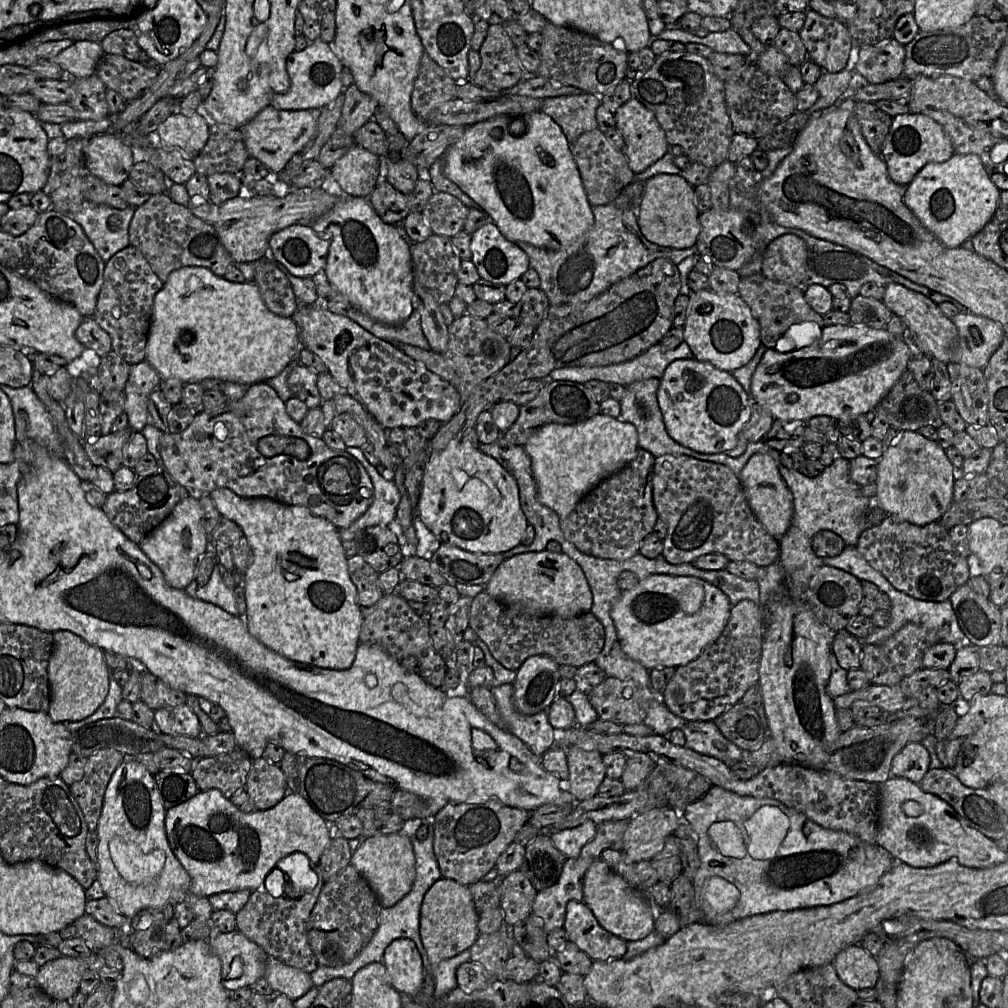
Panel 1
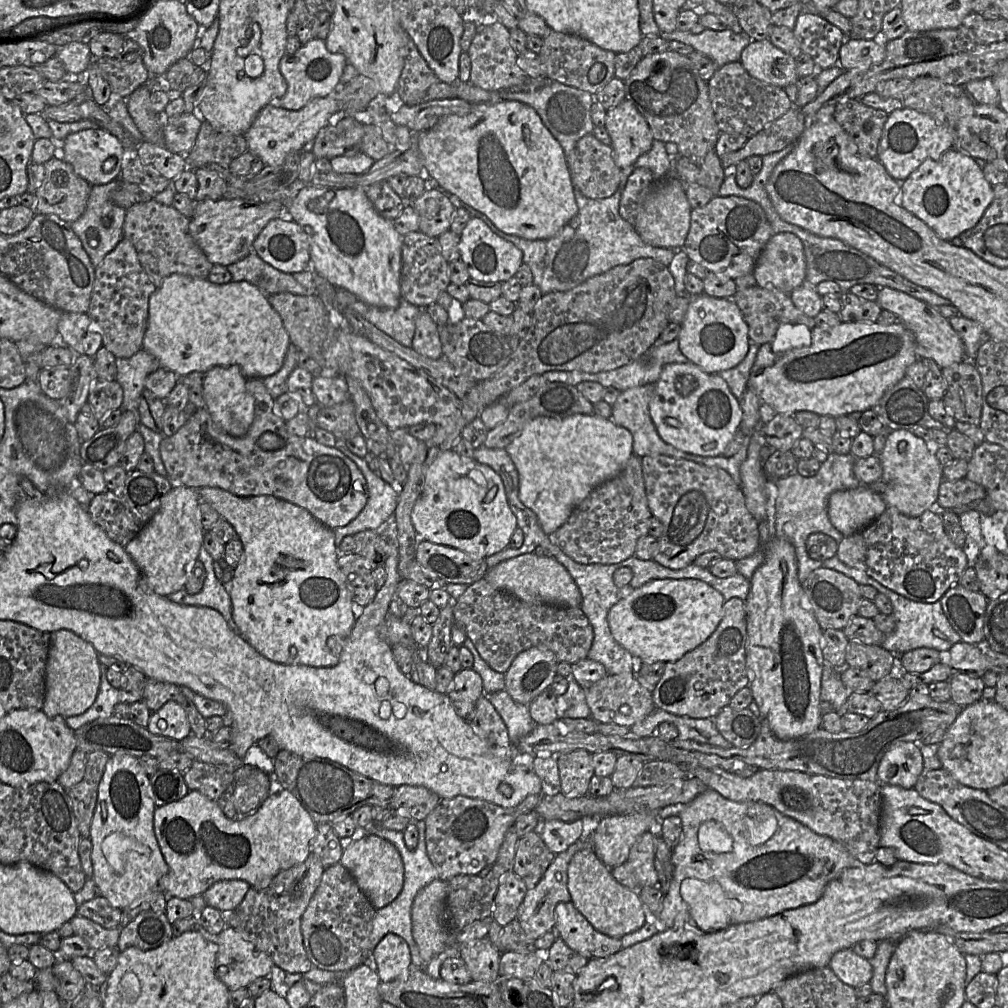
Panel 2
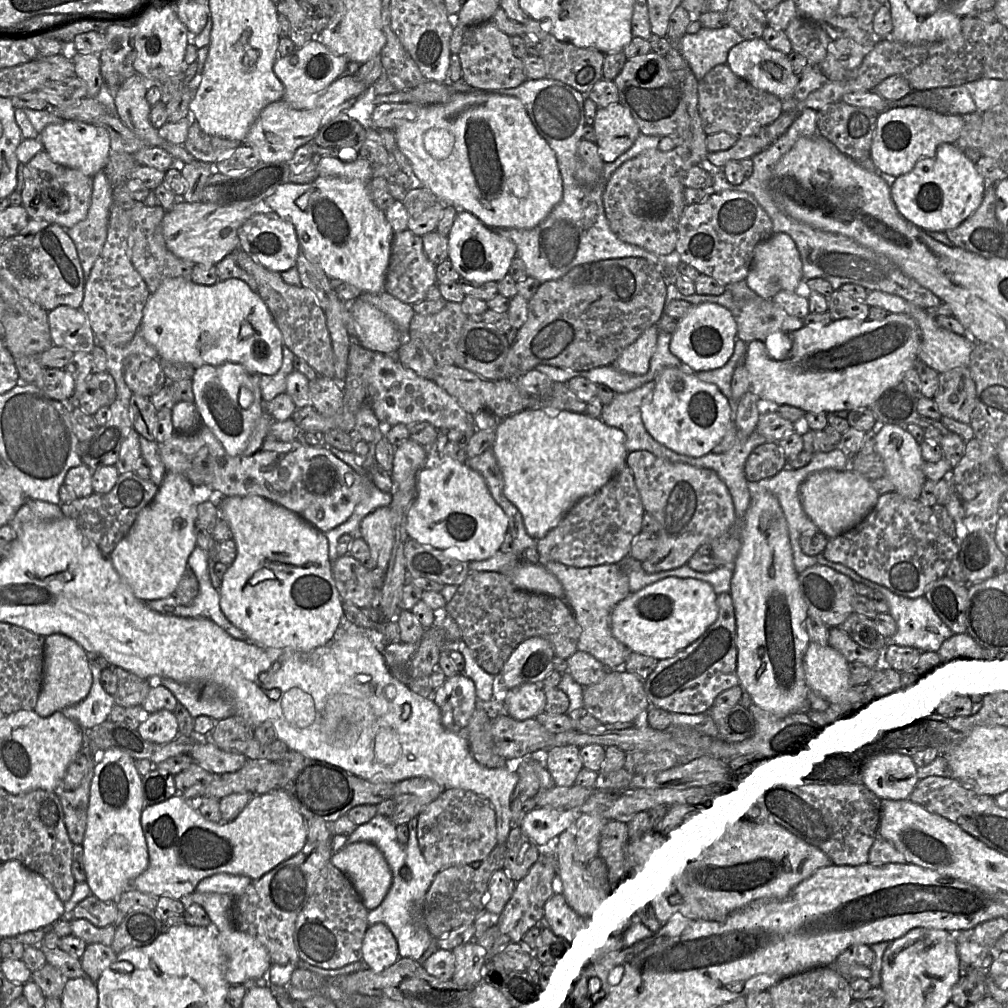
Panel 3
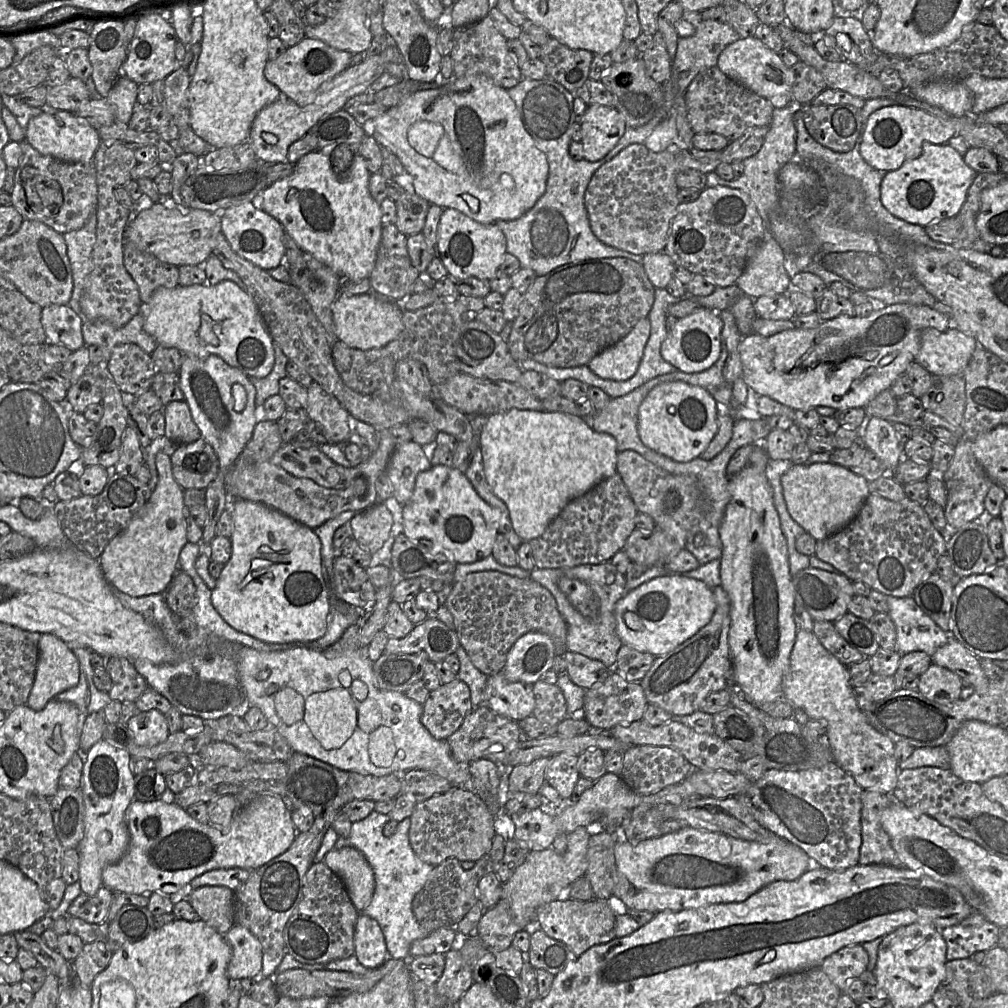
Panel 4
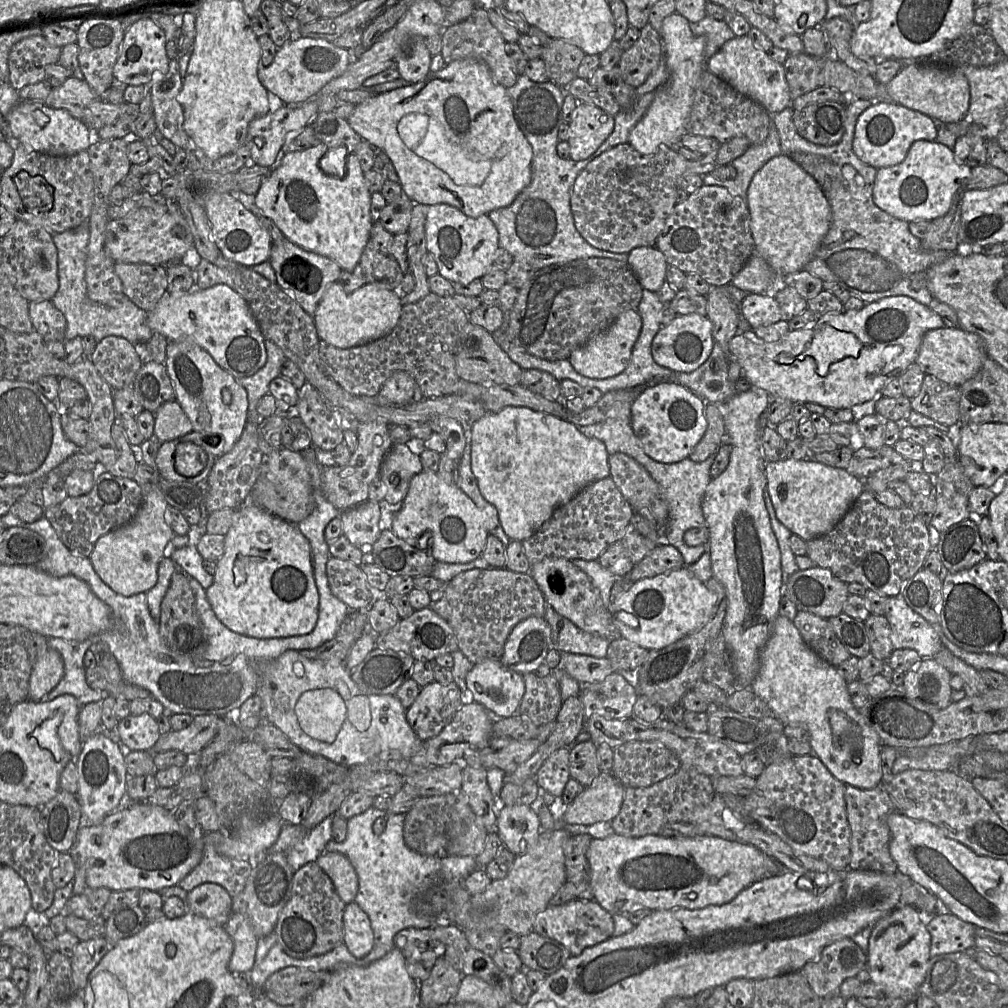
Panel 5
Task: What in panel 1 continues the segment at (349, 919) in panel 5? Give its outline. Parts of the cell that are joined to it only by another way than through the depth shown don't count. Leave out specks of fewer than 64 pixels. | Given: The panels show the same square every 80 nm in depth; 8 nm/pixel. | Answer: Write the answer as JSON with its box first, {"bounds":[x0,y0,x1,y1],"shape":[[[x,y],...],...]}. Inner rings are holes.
{"bounds":[382,939,426,996],"shape":[[[411,939],[393,940],[385,949],[382,962],[397,991],[408,996],[421,992],[426,974],[422,956]]]}

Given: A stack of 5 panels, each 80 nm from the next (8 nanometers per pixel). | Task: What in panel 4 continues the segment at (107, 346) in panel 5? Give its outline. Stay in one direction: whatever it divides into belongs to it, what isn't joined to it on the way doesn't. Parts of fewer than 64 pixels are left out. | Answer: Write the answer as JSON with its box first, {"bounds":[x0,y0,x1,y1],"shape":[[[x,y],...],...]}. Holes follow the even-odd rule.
{"bounds":[107,343,157,395],"shape":[[[133,343],[116,345],[107,361],[107,369],[123,392],[134,395],[151,390],[157,373],[151,355]]]}

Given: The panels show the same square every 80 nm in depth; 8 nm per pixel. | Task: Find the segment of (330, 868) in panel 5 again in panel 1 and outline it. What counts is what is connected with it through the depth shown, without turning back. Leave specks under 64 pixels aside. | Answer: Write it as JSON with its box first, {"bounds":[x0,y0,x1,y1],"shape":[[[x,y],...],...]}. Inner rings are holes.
{"bounds":[350,832,415,908],"shape":[[[396,832],[360,839],[352,853],[350,865],[364,877],[382,908],[391,907],[411,889],[415,879],[415,854],[409,835]]]}

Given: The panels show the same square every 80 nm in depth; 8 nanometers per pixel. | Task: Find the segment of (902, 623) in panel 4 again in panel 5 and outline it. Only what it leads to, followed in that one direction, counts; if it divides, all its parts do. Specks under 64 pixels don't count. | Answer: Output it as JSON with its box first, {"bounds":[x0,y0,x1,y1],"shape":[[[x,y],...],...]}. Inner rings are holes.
{"bounds":[885,595,943,659],"shape":[[[900,595],[888,598],[885,616],[891,627],[891,642],[894,649],[914,649],[924,659],[934,657],[943,648],[935,628],[920,614],[911,609]]]}

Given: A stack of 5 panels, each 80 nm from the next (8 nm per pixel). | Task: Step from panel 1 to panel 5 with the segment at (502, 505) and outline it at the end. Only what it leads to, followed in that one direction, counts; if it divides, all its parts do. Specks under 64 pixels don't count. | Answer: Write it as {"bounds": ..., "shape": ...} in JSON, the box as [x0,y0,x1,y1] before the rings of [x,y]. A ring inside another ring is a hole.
{"bounds":[391,471,490,563],"shape":[[[422,471],[410,481],[391,531],[400,539],[425,550],[437,562],[469,563],[481,556],[490,535],[490,519],[457,484],[446,483],[437,472]]]}

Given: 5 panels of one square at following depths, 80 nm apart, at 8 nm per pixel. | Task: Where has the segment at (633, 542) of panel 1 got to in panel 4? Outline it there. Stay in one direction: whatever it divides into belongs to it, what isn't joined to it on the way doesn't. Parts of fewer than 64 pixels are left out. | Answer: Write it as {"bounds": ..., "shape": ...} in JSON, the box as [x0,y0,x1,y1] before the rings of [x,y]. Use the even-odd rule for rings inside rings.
{"bounds":[529,472,638,568],"shape":[[[616,472],[569,502],[541,536],[529,541],[535,567],[571,568],[608,562],[616,552],[624,548],[627,538],[636,528],[637,514],[638,510],[629,491]]]}

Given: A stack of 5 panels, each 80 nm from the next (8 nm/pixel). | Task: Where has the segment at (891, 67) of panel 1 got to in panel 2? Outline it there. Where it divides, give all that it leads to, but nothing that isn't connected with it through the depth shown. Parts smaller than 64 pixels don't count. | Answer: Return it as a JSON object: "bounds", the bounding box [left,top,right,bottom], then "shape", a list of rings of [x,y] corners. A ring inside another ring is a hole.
{"bounds":[838,38,887,71],"shape":[[[846,38],[839,51],[838,65],[845,71],[868,70],[884,60],[887,42]]]}

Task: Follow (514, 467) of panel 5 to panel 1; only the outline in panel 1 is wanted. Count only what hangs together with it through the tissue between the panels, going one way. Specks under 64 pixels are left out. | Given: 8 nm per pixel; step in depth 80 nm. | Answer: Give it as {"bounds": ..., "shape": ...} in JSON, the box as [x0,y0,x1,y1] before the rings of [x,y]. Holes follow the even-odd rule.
{"bounds":[523,414,639,520],"shape":[[[597,414],[575,424],[543,425],[523,447],[531,459],[538,500],[554,510],[562,520],[594,487],[630,463],[639,446],[637,429],[633,424]]]}

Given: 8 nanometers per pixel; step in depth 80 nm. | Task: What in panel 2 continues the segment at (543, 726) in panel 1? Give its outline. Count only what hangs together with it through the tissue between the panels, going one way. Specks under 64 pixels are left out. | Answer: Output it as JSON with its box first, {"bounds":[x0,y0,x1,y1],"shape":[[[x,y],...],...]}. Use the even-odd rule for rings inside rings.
{"bounds":[487,689,538,743],"shape":[[[505,689],[487,696],[507,726],[512,742],[516,743],[538,725],[531,718],[528,706],[514,701]]]}

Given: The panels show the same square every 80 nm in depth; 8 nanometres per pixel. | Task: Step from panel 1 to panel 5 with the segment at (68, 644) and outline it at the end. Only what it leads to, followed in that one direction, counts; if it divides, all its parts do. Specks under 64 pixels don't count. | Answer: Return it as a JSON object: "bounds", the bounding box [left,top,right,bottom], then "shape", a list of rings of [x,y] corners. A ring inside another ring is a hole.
{"bounds":[29,647,64,701],"shape":[[[47,647],[37,659],[29,681],[29,700],[42,701],[64,675],[62,657],[55,649]]]}

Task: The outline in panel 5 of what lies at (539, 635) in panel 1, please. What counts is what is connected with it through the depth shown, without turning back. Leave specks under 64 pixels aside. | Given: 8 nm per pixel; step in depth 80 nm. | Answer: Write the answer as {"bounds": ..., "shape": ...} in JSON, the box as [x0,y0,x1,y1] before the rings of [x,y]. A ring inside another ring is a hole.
{"bounds":[444,568,545,664],"shape":[[[505,568],[472,569],[458,574],[444,586],[444,599],[450,608],[447,623],[454,631],[458,650],[472,664],[486,659],[500,660],[505,642],[513,628],[529,617],[543,618],[545,615],[545,597],[529,573],[514,573]]]}

